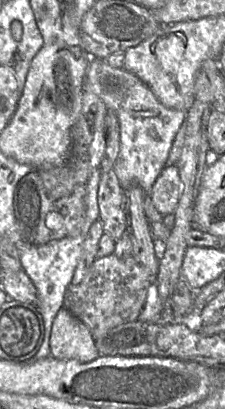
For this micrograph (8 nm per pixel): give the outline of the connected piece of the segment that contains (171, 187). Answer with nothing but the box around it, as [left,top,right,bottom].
[150,165,182,216]

